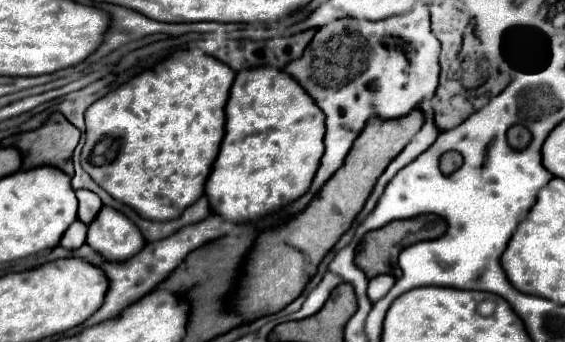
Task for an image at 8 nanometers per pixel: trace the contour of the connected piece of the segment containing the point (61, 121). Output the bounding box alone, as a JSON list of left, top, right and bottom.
[17,113,81,173]

